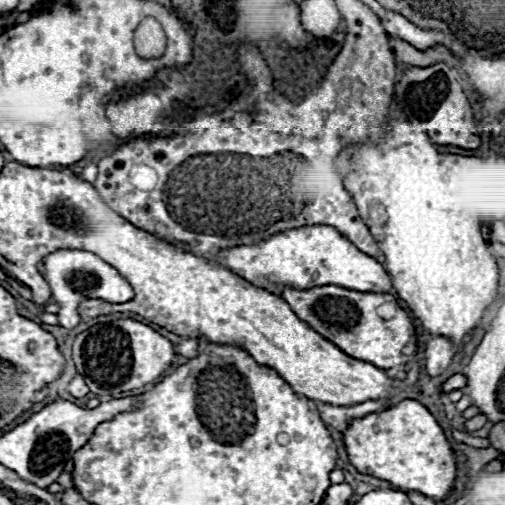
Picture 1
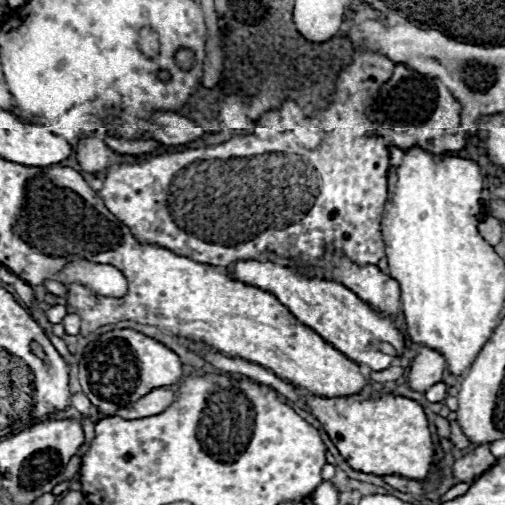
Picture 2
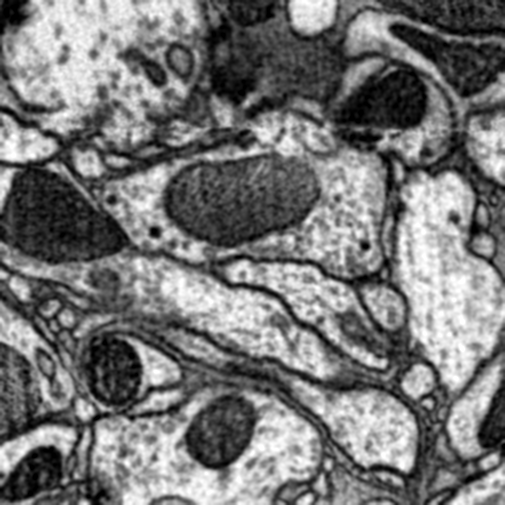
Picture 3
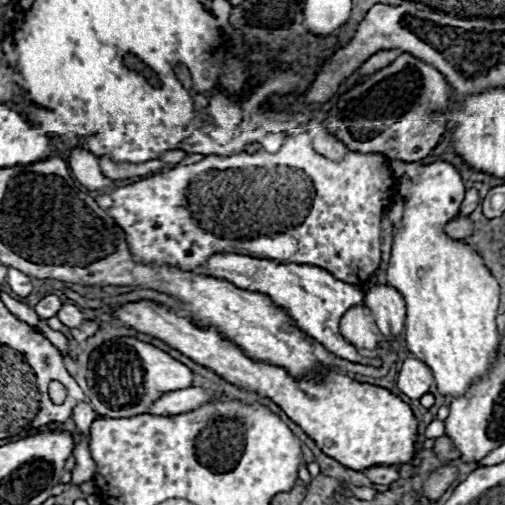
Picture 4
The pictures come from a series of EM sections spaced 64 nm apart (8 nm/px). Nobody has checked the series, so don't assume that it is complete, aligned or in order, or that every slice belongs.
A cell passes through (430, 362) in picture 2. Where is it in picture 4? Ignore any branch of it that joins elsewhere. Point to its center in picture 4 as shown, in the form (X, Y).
(416, 380)

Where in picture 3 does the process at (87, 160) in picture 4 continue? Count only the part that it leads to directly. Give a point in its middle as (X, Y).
(87, 161)

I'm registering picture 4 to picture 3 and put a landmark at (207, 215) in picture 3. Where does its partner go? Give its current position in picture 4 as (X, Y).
(216, 213)

